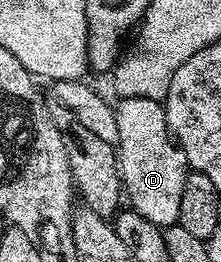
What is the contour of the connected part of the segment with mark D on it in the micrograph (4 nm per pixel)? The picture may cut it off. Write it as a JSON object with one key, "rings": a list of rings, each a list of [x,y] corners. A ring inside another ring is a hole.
{"rings":[[[127,98],[116,101],[113,113],[119,138],[115,145],[121,166],[124,195],[140,219],[164,230],[176,224],[179,202],[183,199],[183,182],[187,165],[181,147],[169,132],[162,101],[151,98]]]}

